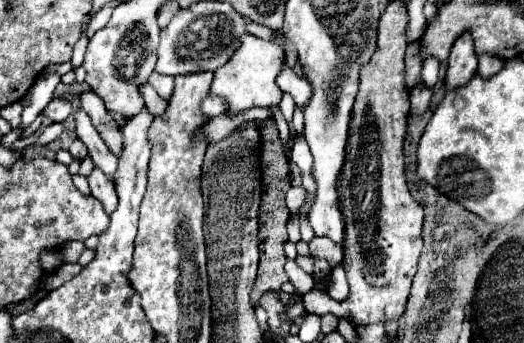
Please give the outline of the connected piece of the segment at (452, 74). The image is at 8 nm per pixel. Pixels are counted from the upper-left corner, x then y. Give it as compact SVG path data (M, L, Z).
M462 34L462 38L458 38L452 46L446 70L446 90L456 90L466 86L470 78L476 74L476 66L478 66L478 56L474 52L472 38L470 34Z

